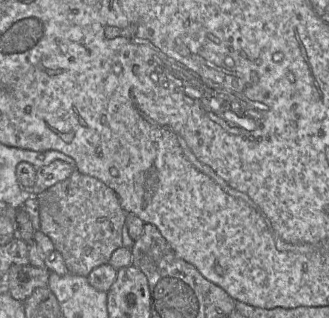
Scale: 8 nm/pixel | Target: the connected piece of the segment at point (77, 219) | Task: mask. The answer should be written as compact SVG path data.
M77 169L69 178L49 187L36 196L39 203L40 231L48 236L61 253L68 273L87 277L96 267L109 262L113 252L122 247L122 228L127 213L110 187L102 181L80 173Z

